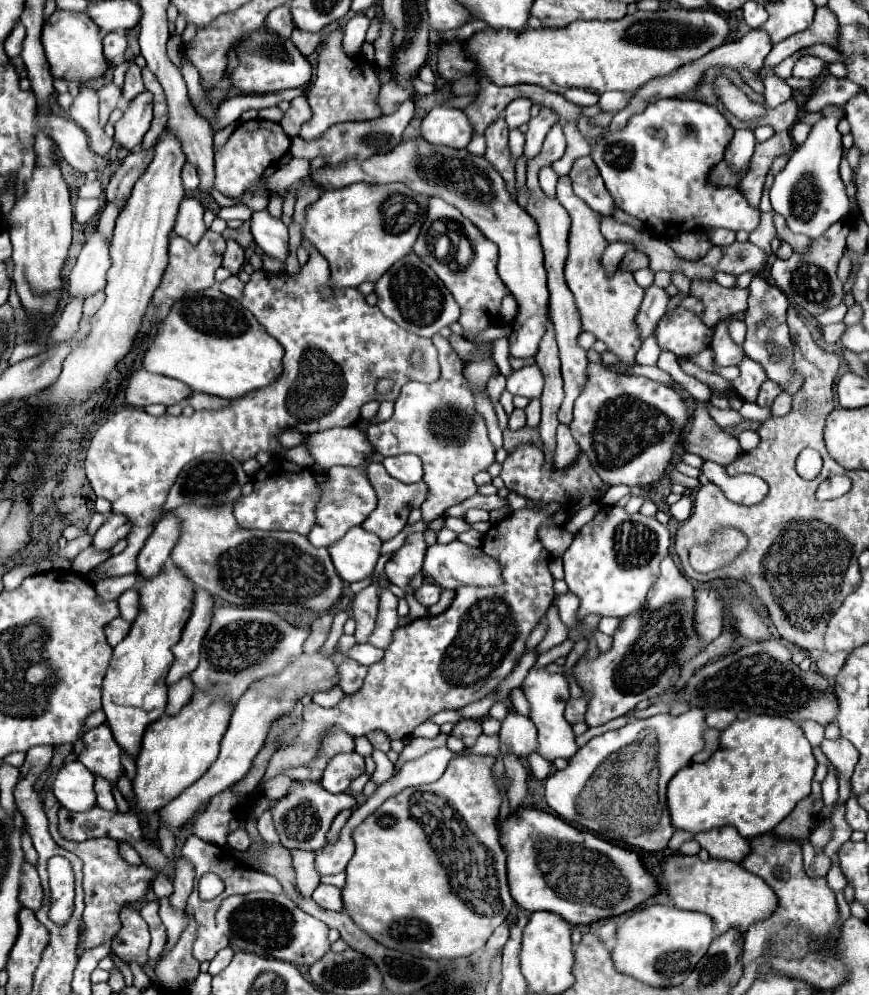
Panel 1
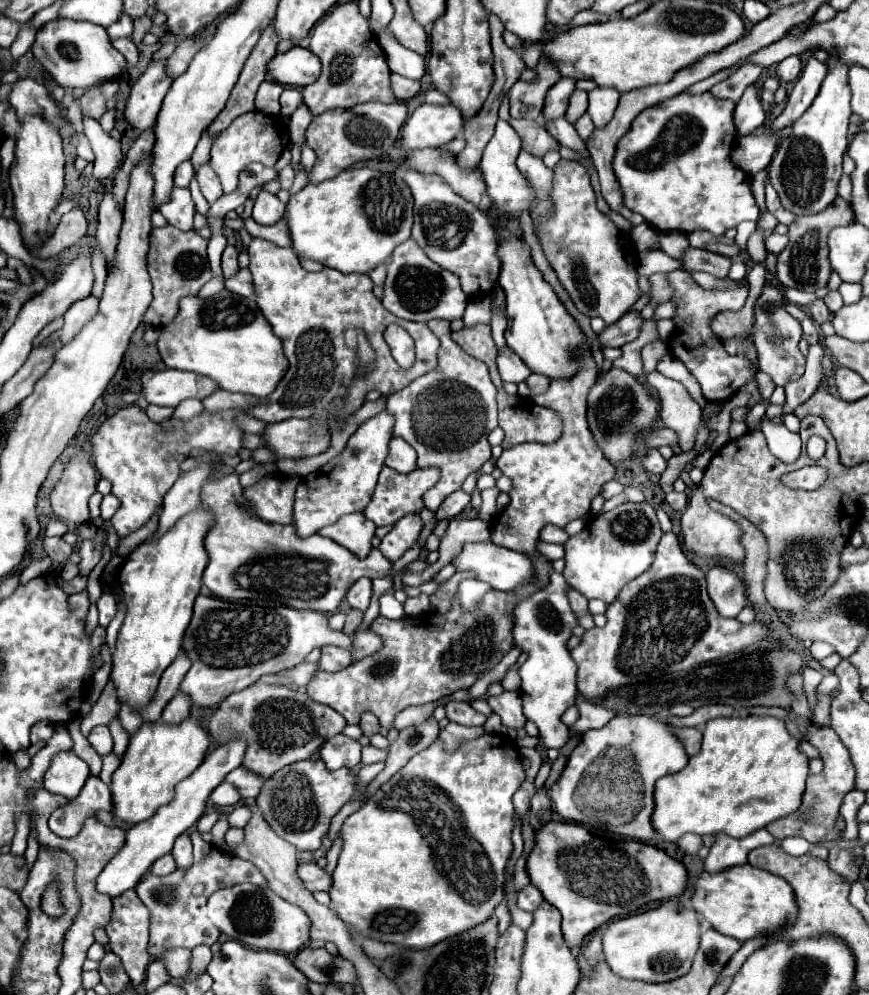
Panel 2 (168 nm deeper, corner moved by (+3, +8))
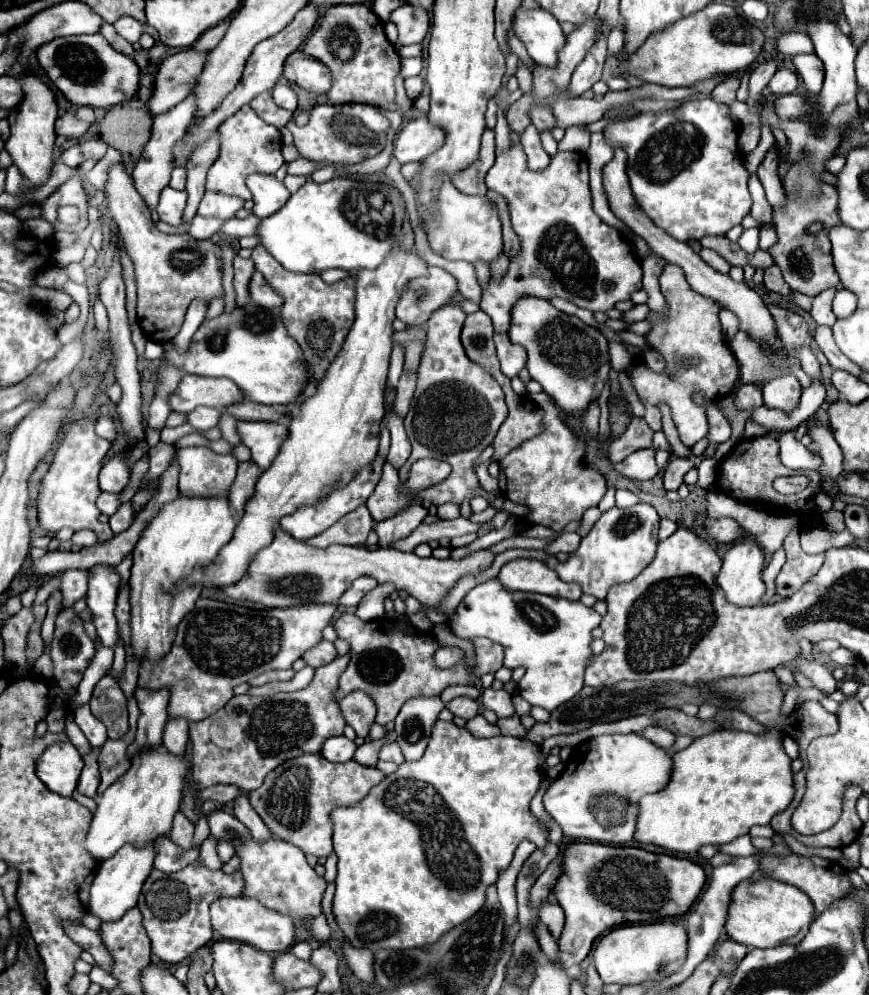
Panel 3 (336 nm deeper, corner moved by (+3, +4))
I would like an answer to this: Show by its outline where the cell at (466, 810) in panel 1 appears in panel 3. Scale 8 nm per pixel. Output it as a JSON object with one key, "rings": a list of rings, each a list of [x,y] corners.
{"rings":[[[438,720],[432,728],[432,736],[428,742],[428,748],[424,756],[416,762],[404,762],[398,766],[394,774],[388,774],[380,784],[376,784],[370,794],[360,800],[358,804],[336,808],[330,814],[332,820],[332,840],[334,840],[334,852],[338,856],[338,876],[336,876],[336,894],[334,894],[334,918],[348,938],[348,942],[356,948],[368,948],[372,952],[376,950],[406,950],[406,948],[420,948],[426,944],[436,942],[442,934],[470,918],[474,912],[478,912],[484,904],[484,892],[486,886],[494,884],[498,880],[498,874],[508,868],[512,862],[512,854],[516,846],[524,838],[534,838],[536,848],[546,848],[548,844],[548,830],[534,818],[530,812],[530,800],[536,796],[540,784],[542,784],[542,764],[546,762],[542,748],[534,742],[528,742],[526,738],[514,738],[514,736],[494,736],[494,738],[476,738],[470,734],[468,728],[458,728],[454,722],[442,722]]]}

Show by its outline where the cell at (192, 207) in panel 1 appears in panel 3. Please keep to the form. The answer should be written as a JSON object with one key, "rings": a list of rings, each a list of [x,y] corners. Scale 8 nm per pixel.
{"rings":[[[166,186],[160,192],[160,202],[156,206],[160,220],[166,224],[172,224],[172,226],[180,226],[182,224],[182,212],[186,208],[186,196],[188,196],[186,192],[180,192],[180,190]]]}

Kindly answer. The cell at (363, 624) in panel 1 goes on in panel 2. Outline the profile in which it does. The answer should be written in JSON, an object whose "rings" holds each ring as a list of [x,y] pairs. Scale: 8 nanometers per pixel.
{"rings":[[[360,578],[352,584],[352,588],[348,590],[348,604],[354,608],[354,610],[360,610],[360,612],[366,612],[368,604],[370,604],[370,598],[372,598],[372,580],[368,578]]]}

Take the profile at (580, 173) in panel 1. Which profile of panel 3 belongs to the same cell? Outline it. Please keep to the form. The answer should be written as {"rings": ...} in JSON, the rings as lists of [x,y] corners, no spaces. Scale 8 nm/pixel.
{"rings":[[[532,106],[528,112],[532,124],[542,132],[542,130],[552,130],[554,128],[554,114],[548,106]]]}

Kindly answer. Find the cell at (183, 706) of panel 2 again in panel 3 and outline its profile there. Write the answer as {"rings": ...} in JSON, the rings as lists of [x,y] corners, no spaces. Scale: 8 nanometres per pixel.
{"rings":[[[174,718],[164,728],[162,746],[176,756],[182,756],[188,746],[188,722],[182,718]]]}

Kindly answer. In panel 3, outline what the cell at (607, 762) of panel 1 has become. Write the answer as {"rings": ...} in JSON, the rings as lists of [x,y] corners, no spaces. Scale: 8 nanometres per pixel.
{"rings":[[[608,734],[586,740],[572,750],[562,774],[548,786],[544,794],[546,812],[560,824],[568,840],[590,840],[600,844],[630,844],[636,830],[638,800],[644,794],[662,790],[672,774],[672,756],[638,734]]]}

